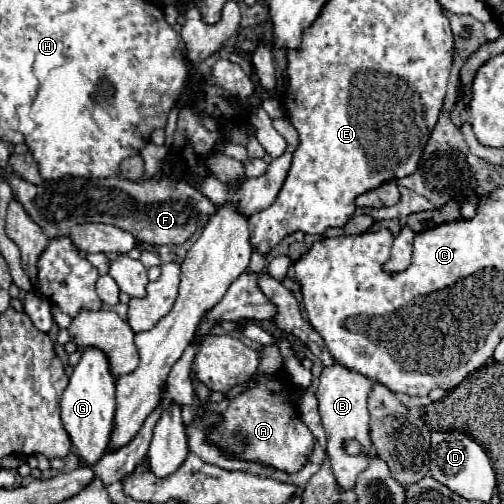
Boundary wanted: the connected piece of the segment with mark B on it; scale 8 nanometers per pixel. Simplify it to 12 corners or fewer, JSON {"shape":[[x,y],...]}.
{"shape":[[344,365],[324,367],[318,409],[338,485],[366,469],[346,439],[370,441],[372,381]]}

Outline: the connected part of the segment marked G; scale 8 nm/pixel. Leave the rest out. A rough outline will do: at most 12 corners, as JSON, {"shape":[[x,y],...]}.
{"shape":[[82,351],[60,415],[80,465],[108,449],[116,409],[102,351]]}

